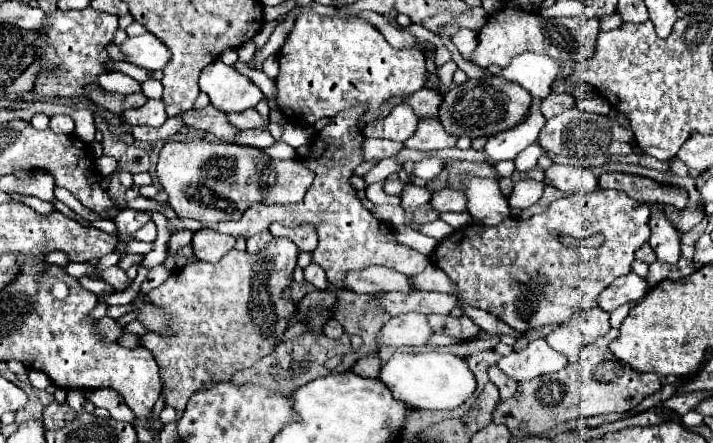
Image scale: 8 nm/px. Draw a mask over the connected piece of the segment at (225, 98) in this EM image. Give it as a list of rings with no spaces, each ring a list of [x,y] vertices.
[[[214,60],[200,72],[200,90],[206,92],[212,104],[226,114],[254,108],[262,98],[262,90],[222,60]]]

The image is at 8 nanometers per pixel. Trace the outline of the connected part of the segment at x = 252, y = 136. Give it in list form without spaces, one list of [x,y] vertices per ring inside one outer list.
[[[268,126],[260,128],[260,130],[248,130],[248,132],[242,132],[242,136],[238,136],[236,140],[232,140],[236,144],[246,144],[246,146],[254,146],[254,148],[268,148],[274,144],[274,138],[270,136],[268,132]]]

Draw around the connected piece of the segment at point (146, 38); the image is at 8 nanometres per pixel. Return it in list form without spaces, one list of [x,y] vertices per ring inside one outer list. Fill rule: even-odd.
[[[146,32],[136,38],[128,38],[122,46],[128,62],[146,70],[164,70],[170,60],[170,50],[154,34]]]

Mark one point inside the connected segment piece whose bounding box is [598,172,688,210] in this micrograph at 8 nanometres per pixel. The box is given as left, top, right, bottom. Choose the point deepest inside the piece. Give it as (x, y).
(645, 190)

